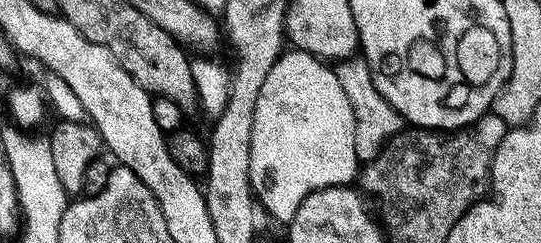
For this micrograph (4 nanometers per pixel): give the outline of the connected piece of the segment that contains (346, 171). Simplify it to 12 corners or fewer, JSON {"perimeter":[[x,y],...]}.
{"perimeter":[[288,51],[250,134],[252,191],[292,220],[358,176],[335,67]]}

